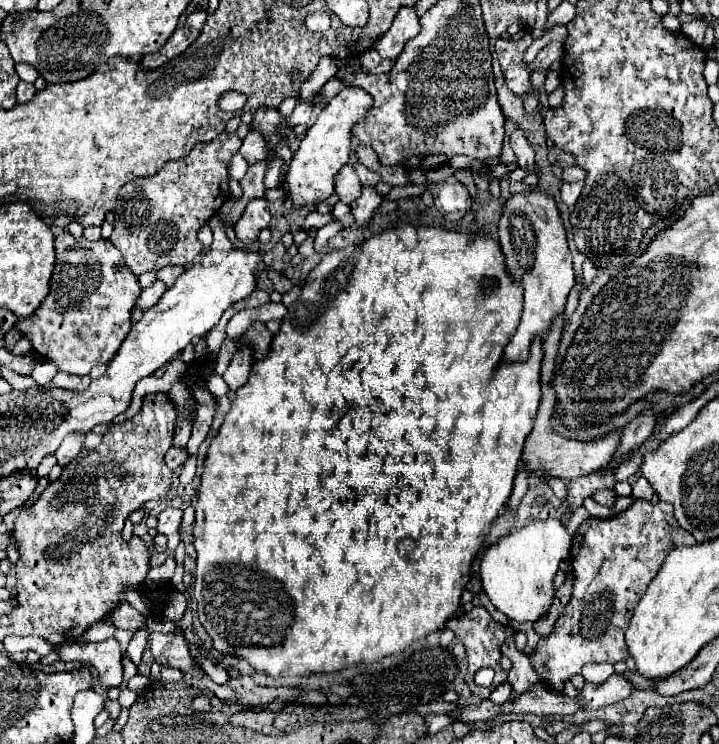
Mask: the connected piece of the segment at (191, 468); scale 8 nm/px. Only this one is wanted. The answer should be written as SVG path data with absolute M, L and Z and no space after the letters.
M188 450L188 458L190 460L186 460L184 462L184 466L182 466L182 470L180 470L180 484L182 486L186 486L186 484L190 484L192 482L192 478L194 478L194 474L196 474L196 456L198 452L192 452L192 450Z

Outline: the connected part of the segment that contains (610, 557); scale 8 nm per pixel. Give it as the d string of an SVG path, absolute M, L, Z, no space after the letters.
M634 500L634 504L626 512L622 512L614 518L608 518L608 520L588 518L586 522L582 522L582 526L576 530L576 534L572 538L572 554L570 554L572 568L574 568L572 600L562 610L554 632L548 638L540 640L530 654L530 664L532 664L534 672L538 674L540 682L548 690L560 694L564 690L564 684L574 674L580 674L580 670L586 662L616 664L620 660L626 660L628 646L626 646L624 634L626 634L626 626L630 624L630 618L632 618L630 612L638 604L640 596L646 592L646 586L652 582L652 578L658 572L658 566L664 562L666 554L680 544L694 544L694 538L678 526L678 522L674 518L674 508L666 502L650 504L646 500Z

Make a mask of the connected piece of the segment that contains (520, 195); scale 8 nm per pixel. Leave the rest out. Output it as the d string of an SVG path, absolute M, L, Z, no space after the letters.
M526 190L512 194L504 204L504 212L498 222L498 234L508 272L524 286L524 312L514 336L504 348L504 360L516 362L528 358L532 338L536 334L544 336L554 316L564 312L568 292L574 286L572 254L568 250L566 232L556 202L546 192Z

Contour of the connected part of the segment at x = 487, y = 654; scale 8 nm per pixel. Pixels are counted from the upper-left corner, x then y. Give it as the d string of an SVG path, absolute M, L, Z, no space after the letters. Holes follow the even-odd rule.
M474 606L468 614L450 618L450 620L446 622L446 626L448 626L448 628L456 634L456 638L458 638L460 642L464 642L464 646L466 646L466 658L468 658L468 662L470 662L468 672L466 672L466 684L468 684L468 686L472 688L472 692L478 694L480 698L488 698L490 692L492 692L496 686L500 686L500 684L506 682L508 672L498 666L498 660L500 660L500 646L504 644L504 640L506 640L508 636L514 634L514 630L508 628L508 626L504 626L504 624L494 622L492 616L488 614L488 610L482 608L482 606ZM480 668L494 668L494 670L496 670L496 676L494 676L494 682L492 682L490 688L480 688L480 686L474 684L474 674L476 674Z

